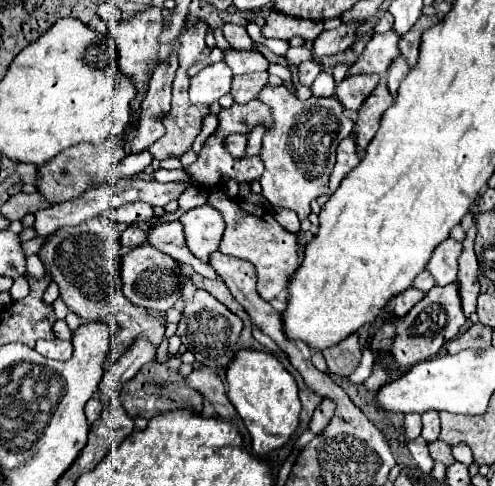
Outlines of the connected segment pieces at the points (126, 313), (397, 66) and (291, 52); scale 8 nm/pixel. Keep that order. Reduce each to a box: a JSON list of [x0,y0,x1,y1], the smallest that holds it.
[[38,216,164,372],[388,56,410,96],[286,46,312,66]]

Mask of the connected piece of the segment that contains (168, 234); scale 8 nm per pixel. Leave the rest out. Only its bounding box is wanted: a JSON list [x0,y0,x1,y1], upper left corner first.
[148,222,219,279]

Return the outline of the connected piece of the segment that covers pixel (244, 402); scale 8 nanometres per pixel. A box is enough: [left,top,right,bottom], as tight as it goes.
[226,350,302,456]

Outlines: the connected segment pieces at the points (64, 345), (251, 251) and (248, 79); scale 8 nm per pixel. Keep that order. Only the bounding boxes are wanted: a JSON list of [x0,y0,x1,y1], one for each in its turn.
[[36,340,72,360],[208,192,298,300],[230,72,268,104]]

